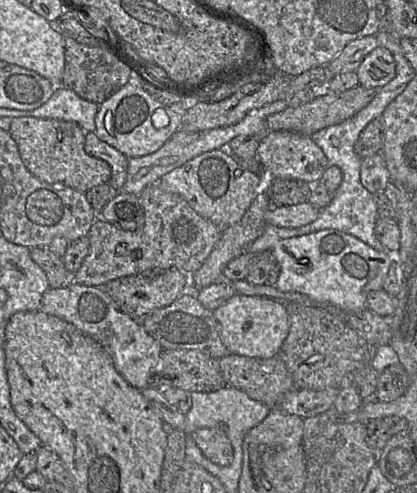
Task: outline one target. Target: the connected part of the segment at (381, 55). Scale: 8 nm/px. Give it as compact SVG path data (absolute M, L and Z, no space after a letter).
M378 46L356 70L359 85L367 89L379 89L395 77L395 67L392 53L387 48Z

